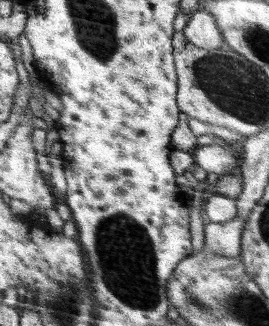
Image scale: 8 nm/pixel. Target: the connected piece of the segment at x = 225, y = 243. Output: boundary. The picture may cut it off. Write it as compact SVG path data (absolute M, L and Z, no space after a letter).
M236 215L233 220L222 223L207 223L203 249L215 255L237 257L240 255L244 220Z

